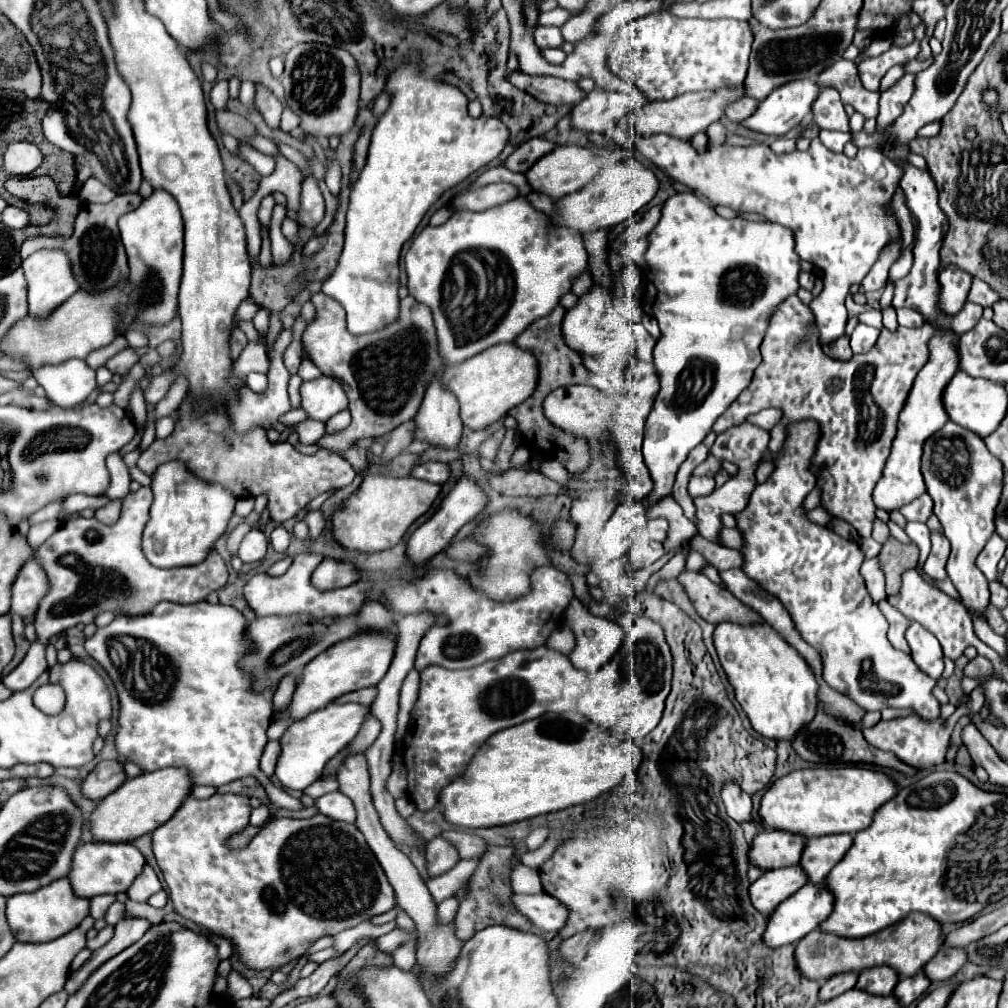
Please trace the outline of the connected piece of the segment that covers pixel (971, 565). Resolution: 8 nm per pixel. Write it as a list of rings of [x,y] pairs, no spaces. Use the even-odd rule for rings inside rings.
[[[947,421],[947,425],[925,441],[923,449],[923,477],[927,493],[935,507],[933,513],[943,525],[943,533],[951,543],[951,555],[947,561],[947,577],[961,593],[963,605],[971,611],[983,613],[989,605],[989,587],[985,575],[977,569],[975,559],[995,531],[995,509],[1003,489],[1001,461],[993,457],[977,433]]]

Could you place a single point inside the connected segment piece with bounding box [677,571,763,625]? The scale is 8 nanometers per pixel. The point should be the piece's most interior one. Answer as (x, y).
(714, 605)

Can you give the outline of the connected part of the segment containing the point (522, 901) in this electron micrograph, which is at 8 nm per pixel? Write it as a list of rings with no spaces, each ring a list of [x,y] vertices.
[[[547,893],[537,895],[517,895],[511,897],[515,909],[523,913],[541,931],[559,931],[567,921],[567,909],[555,897]]]

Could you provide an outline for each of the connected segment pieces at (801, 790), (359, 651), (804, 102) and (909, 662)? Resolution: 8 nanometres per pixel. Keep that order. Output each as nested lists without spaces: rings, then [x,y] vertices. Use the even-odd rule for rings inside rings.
[[[801,769],[777,779],[769,787],[761,801],[759,815],[763,817],[765,829],[787,829],[801,835],[805,833],[807,837],[829,833],[855,835],[871,825],[875,811],[897,791],[899,785],[889,775],[873,769]]]
[[[361,633],[361,637],[349,637],[349,641],[341,641],[341,645],[333,645],[325,653],[317,655],[309,665],[303,669],[303,679],[293,693],[293,701],[289,709],[281,715],[273,715],[273,719],[281,717],[307,717],[309,713],[325,707],[339,695],[349,691],[357,691],[363,687],[375,687],[387,673],[391,659],[393,659],[393,645],[397,637],[391,633]]]
[[[813,79],[789,81],[763,99],[757,113],[743,121],[743,125],[767,135],[785,135],[811,113],[817,93],[819,85]]]
[[[803,421],[799,425],[793,423],[789,429],[789,437],[785,441],[785,449],[777,459],[775,471],[771,473],[771,479],[757,485],[747,507],[743,511],[735,513],[737,529],[741,531],[741,537],[743,537],[743,547],[739,551],[743,555],[741,569],[745,571],[745,575],[749,579],[757,581],[757,585],[761,585],[761,589],[765,589],[767,593],[771,593],[773,597],[777,597],[785,605],[799,635],[811,647],[815,647],[819,651],[821,663],[823,663],[823,681],[831,689],[851,697],[865,711],[881,711],[885,707],[911,707],[919,713],[919,717],[937,719],[939,717],[939,703],[931,695],[931,687],[937,683],[947,696],[962,695],[961,679],[964,677],[963,669],[969,660],[961,655],[954,662],[955,672],[951,677],[949,679],[940,678],[937,682],[935,679],[927,677],[915,665],[915,661],[911,659],[909,653],[893,649],[893,645],[887,641],[889,623],[887,623],[885,615],[879,611],[879,607],[873,603],[873,599],[869,597],[869,593],[865,589],[865,581],[859,573],[859,567],[865,561],[861,547],[855,541],[839,537],[829,527],[811,523],[805,515],[803,501],[805,501],[807,493],[817,483],[815,475],[809,471],[809,459],[817,447],[817,439],[819,439],[819,431],[813,421]]]

